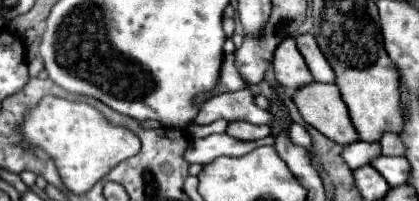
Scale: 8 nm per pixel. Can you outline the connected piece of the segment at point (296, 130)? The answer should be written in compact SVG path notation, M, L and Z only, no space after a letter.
M292 124L288 134L290 134L290 138L292 138L292 142L294 142L294 144L298 144L298 146L304 146L306 150L312 150L310 134L306 132L306 128L304 128L304 126L300 126L300 124Z

